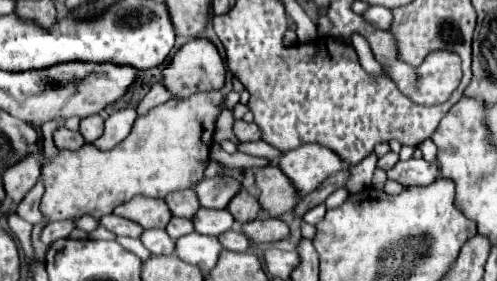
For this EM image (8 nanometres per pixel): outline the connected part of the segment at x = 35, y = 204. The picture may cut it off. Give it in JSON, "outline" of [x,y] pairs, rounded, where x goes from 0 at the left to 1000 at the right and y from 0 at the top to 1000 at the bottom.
{"outline":[[[76,648],[76,655],[64,669],[64,683],[56,683],[52,705],[36,726],[36,762],[40,762],[52,790],[60,790],[64,804],[68,804],[68,797],[80,797],[80,790],[89,783],[89,769],[80,762],[80,705],[85,705],[85,690],[89,690],[89,662],[85,662],[85,648]]]}

